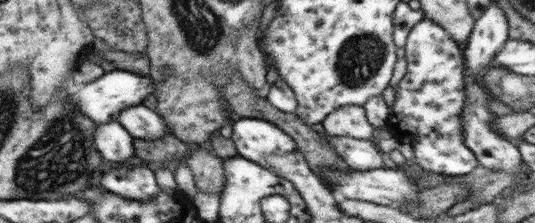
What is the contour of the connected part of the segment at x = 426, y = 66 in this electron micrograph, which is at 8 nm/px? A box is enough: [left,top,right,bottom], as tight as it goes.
[385,18,477,176]

